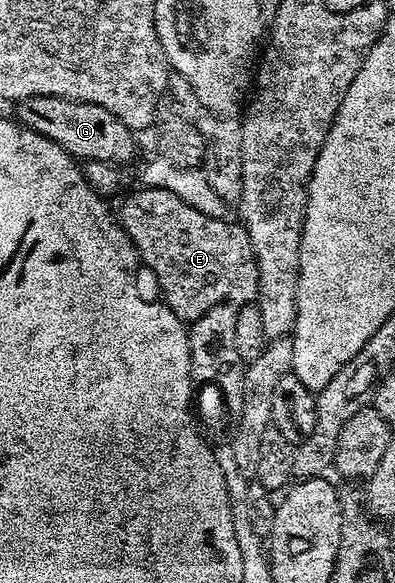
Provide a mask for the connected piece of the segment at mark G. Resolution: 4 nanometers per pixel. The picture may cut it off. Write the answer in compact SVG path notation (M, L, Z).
M33 96L17 101L16 119L25 128L56 142L67 158L79 156L105 157L114 154L122 144L123 125L116 123L112 114L92 102L71 96Z

